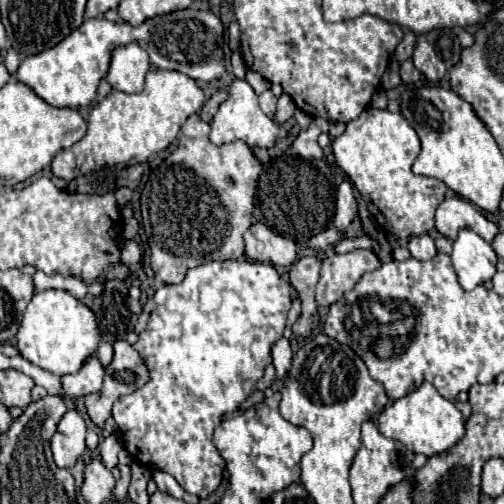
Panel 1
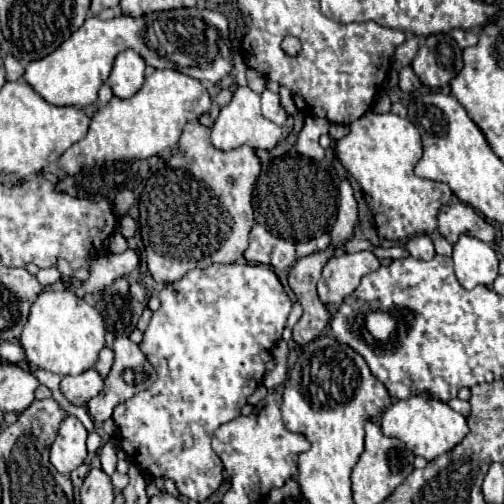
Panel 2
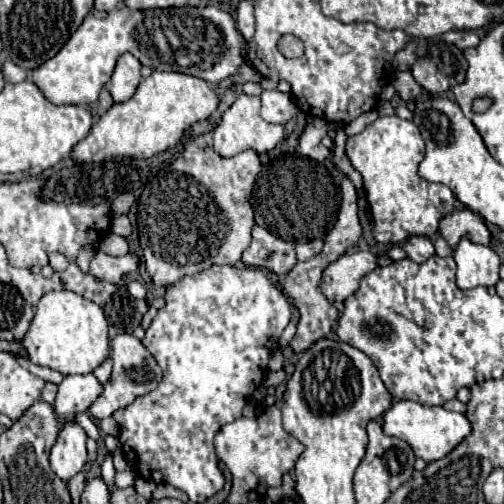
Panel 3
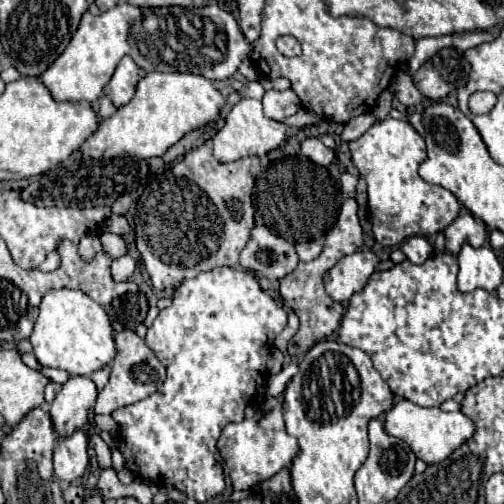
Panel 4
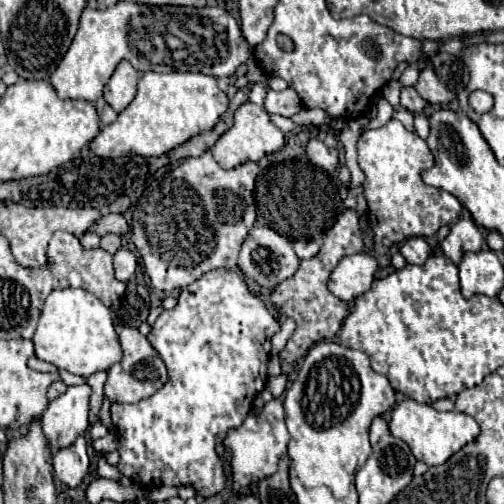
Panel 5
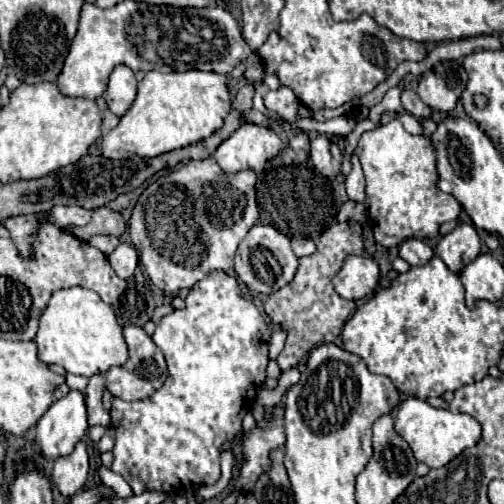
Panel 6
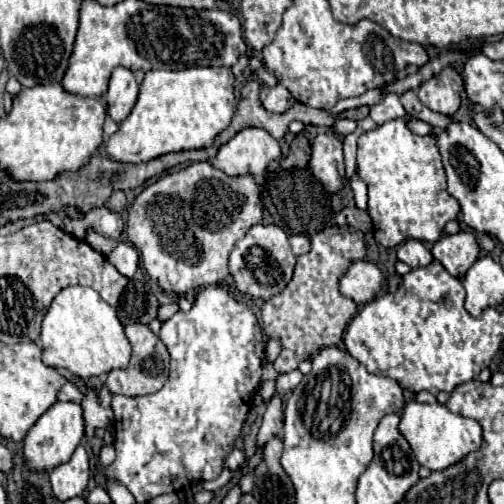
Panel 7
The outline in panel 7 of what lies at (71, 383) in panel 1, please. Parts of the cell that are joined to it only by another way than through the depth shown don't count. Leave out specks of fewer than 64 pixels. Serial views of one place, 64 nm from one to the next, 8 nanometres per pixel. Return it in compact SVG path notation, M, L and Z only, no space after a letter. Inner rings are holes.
M56 402L48 412L44 412L38 422L30 428L30 432L24 438L24 454L34 470L48 470L62 462L68 462L76 446L80 444L84 436L84 418L82 418L82 406L80 402Z

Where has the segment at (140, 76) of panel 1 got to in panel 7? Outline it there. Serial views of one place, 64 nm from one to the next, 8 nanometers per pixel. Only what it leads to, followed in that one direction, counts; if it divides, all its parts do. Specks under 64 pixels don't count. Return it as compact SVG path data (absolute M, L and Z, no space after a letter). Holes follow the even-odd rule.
M118 66L110 76L110 86L106 92L108 114L116 122L122 122L134 108L136 98L138 98L138 82L134 74L128 68Z

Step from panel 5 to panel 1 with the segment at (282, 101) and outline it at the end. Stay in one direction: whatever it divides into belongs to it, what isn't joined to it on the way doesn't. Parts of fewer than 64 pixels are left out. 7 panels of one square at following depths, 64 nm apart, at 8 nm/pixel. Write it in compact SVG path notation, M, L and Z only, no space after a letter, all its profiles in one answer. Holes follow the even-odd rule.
M266 90L266 92L260 94L258 100L260 100L260 108L262 108L262 112L264 112L268 118L272 118L274 112L276 112L276 96L274 96L270 90Z

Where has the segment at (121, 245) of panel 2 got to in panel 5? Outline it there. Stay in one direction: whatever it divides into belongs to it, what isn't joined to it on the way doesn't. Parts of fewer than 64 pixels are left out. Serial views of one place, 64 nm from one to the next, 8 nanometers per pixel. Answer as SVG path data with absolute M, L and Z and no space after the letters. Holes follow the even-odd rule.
M106 234L106 236L102 236L102 242L100 242L100 248L102 250L114 254L120 246L122 246L122 240L120 240L118 234Z

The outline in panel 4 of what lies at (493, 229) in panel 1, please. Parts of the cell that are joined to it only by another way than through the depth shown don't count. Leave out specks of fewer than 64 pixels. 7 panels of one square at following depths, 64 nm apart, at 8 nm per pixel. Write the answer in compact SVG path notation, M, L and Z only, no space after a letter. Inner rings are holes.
M460 214L452 224L444 228L444 236L446 236L446 250L456 256L464 242L468 242L474 248L484 246L488 232L486 224L476 220L472 214Z

